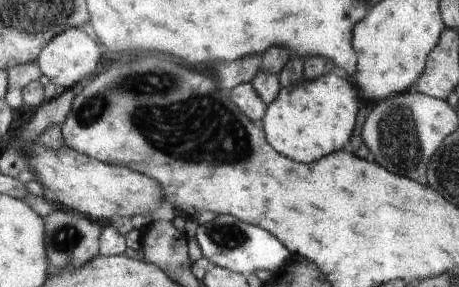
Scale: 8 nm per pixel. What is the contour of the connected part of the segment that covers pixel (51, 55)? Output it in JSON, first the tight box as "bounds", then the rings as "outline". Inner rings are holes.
{"bounds":[36,27,100,90],"outline":[[[82,27],[70,28],[46,45],[36,62],[50,83],[65,90],[96,68],[100,52],[100,46]]]}

